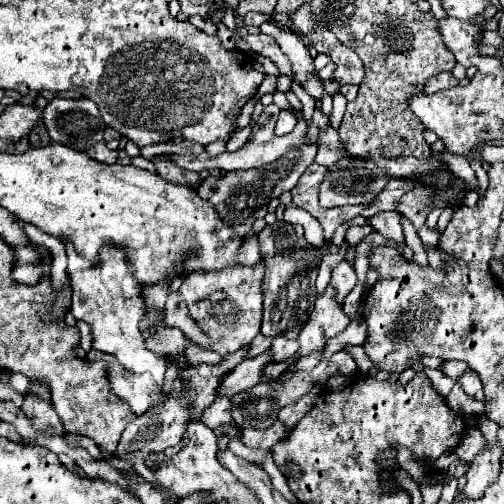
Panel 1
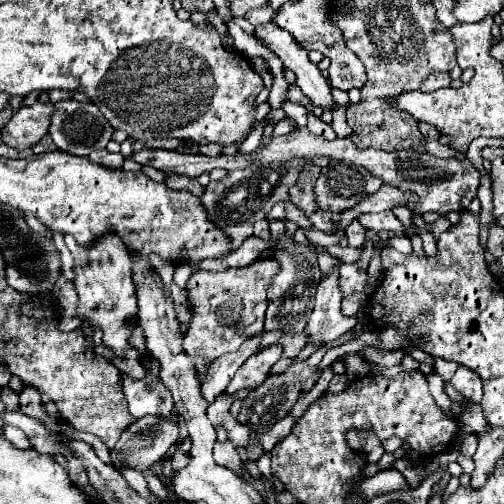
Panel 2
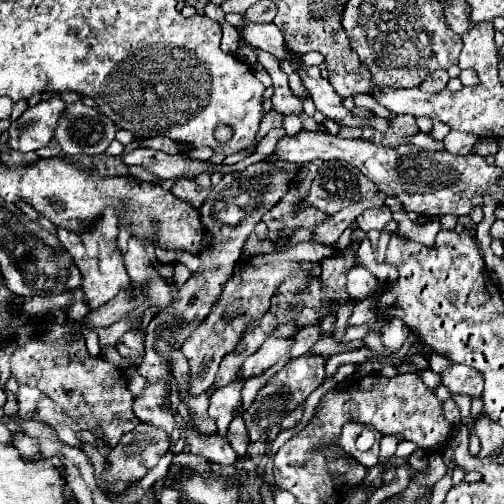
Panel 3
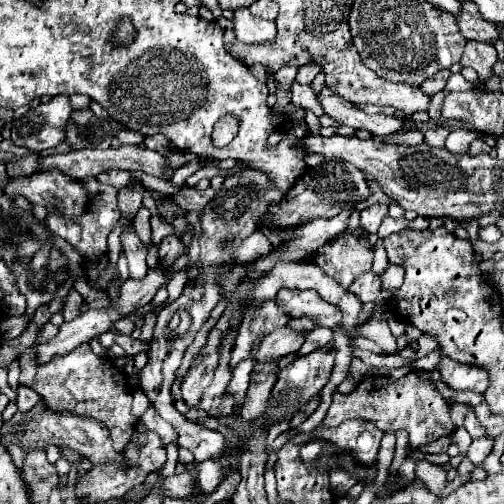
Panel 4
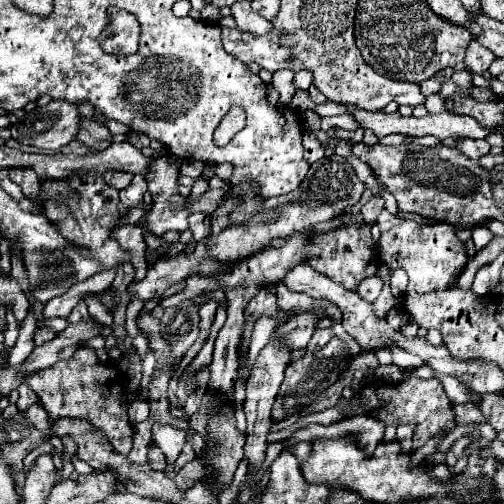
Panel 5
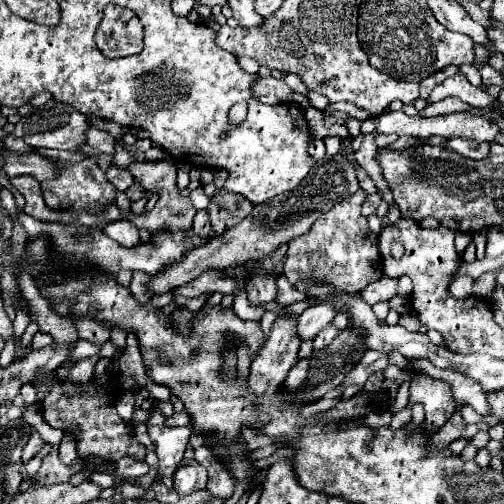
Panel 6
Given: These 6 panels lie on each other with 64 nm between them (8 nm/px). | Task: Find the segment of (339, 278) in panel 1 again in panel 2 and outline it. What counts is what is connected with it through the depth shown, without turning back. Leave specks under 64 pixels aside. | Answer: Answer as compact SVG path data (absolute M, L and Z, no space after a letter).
M342 264L340 266L340 290L344 296L354 292L366 292L368 288L368 272L358 264Z

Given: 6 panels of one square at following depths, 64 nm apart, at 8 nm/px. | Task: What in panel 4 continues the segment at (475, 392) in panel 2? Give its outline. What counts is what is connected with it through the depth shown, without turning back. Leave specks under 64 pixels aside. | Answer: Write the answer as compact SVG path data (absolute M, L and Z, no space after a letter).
M440 356L438 362L438 372L442 374L442 380L452 388L452 390L474 390L484 394L488 384L490 384L490 374L488 370L474 366L474 364L462 364L456 362L448 356Z

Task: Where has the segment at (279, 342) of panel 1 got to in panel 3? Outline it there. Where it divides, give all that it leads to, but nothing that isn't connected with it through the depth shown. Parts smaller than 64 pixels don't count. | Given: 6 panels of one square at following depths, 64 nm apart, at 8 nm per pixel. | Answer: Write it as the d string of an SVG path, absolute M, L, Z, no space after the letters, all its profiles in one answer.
M306 326L294 338L296 338L296 344L292 346L292 356L296 358L296 356L306 354L322 338L322 332L318 326Z

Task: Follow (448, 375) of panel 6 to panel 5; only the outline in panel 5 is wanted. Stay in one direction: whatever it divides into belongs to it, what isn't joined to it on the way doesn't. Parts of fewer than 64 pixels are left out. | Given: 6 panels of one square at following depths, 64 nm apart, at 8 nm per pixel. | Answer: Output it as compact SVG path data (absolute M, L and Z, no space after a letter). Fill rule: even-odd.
M394 344L389 346L388 349L392 354L393 363L400 368L417 368L426 364L419 356L402 348L398 348L397 346L394 346ZM436 372L434 376L444 384L446 394L448 394L448 398L450 398L454 404L468 404L468 402L472 402L474 406L480 406L482 396L480 396L478 392L474 392L472 388L468 388L466 384L462 384L458 378L448 376L448 374L440 374L440 372Z

